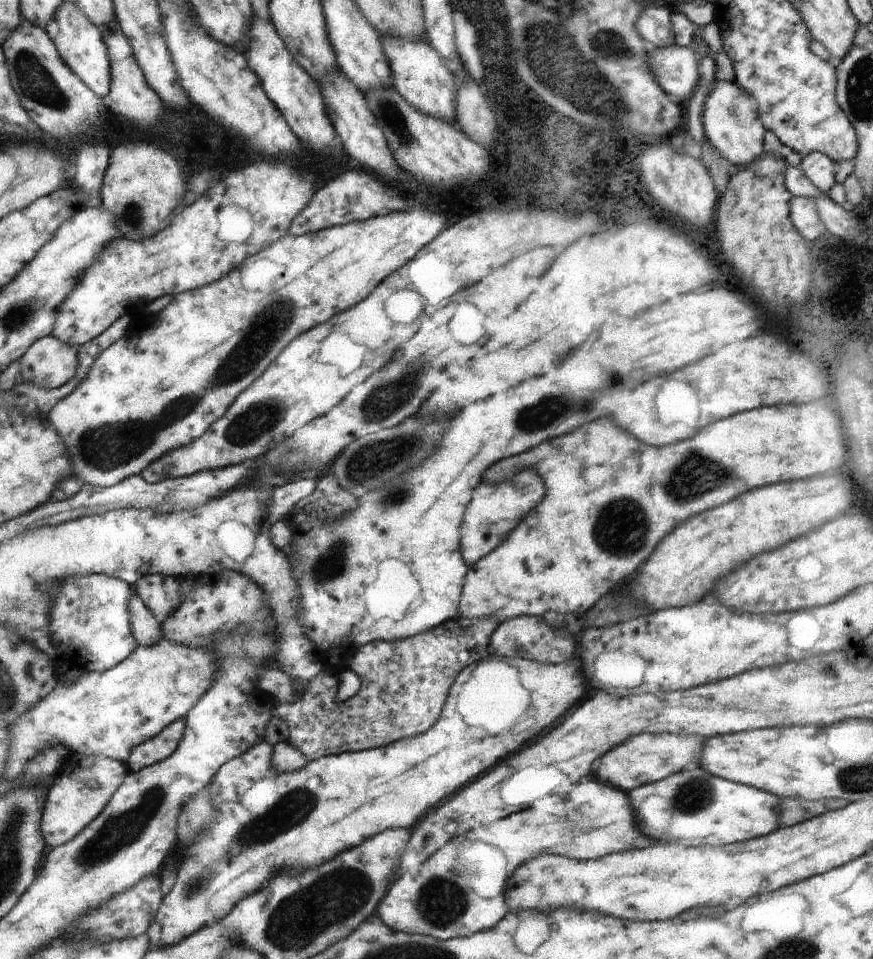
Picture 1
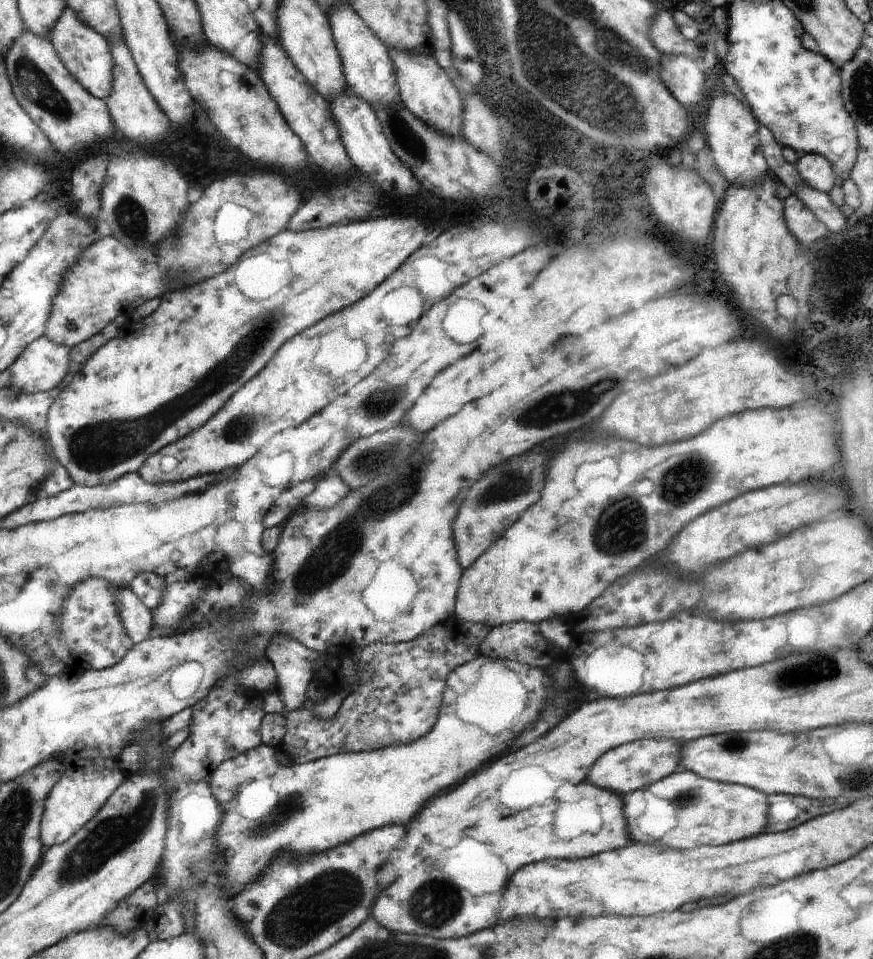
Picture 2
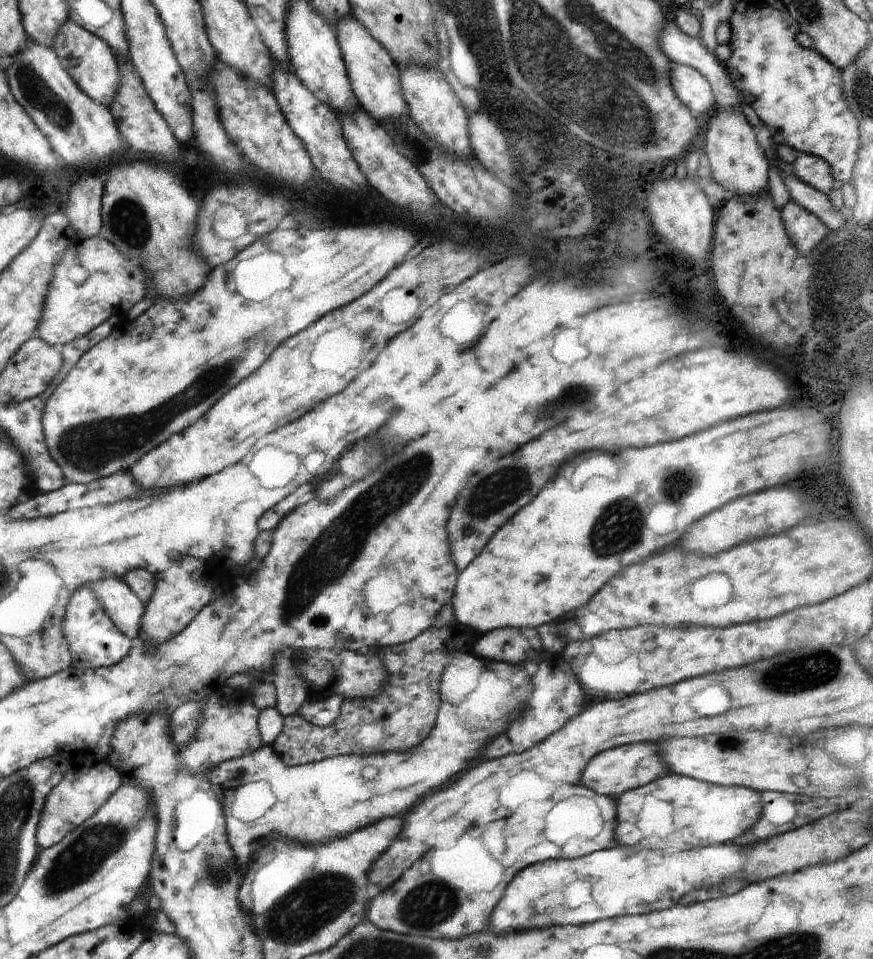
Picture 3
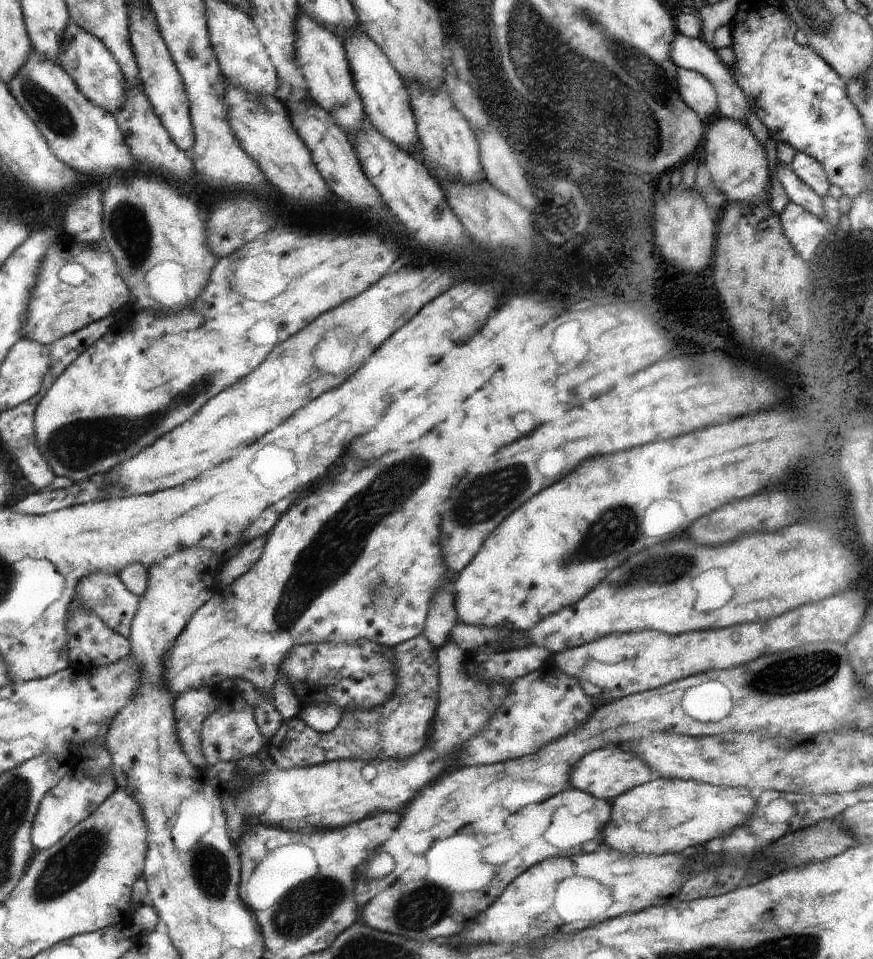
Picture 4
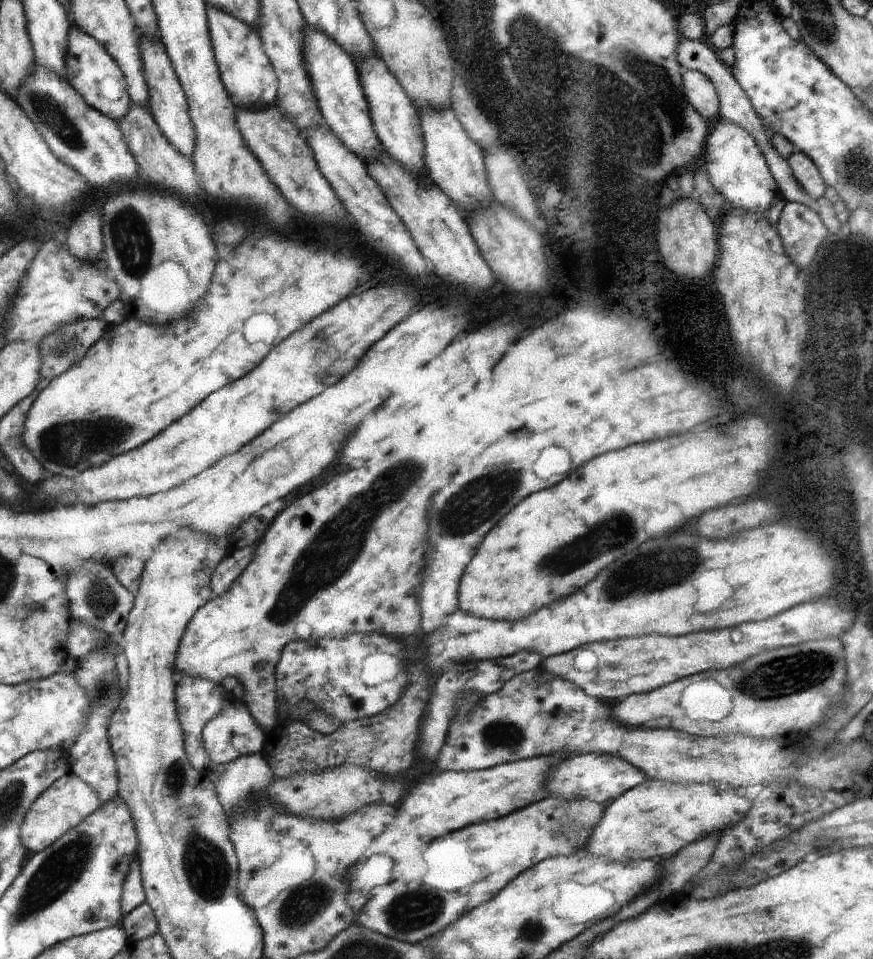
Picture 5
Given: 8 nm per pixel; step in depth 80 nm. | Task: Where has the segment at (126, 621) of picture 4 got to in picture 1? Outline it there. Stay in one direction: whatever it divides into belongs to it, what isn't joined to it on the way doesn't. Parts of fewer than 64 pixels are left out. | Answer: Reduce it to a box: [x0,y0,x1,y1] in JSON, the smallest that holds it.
[130,593,163,647]

